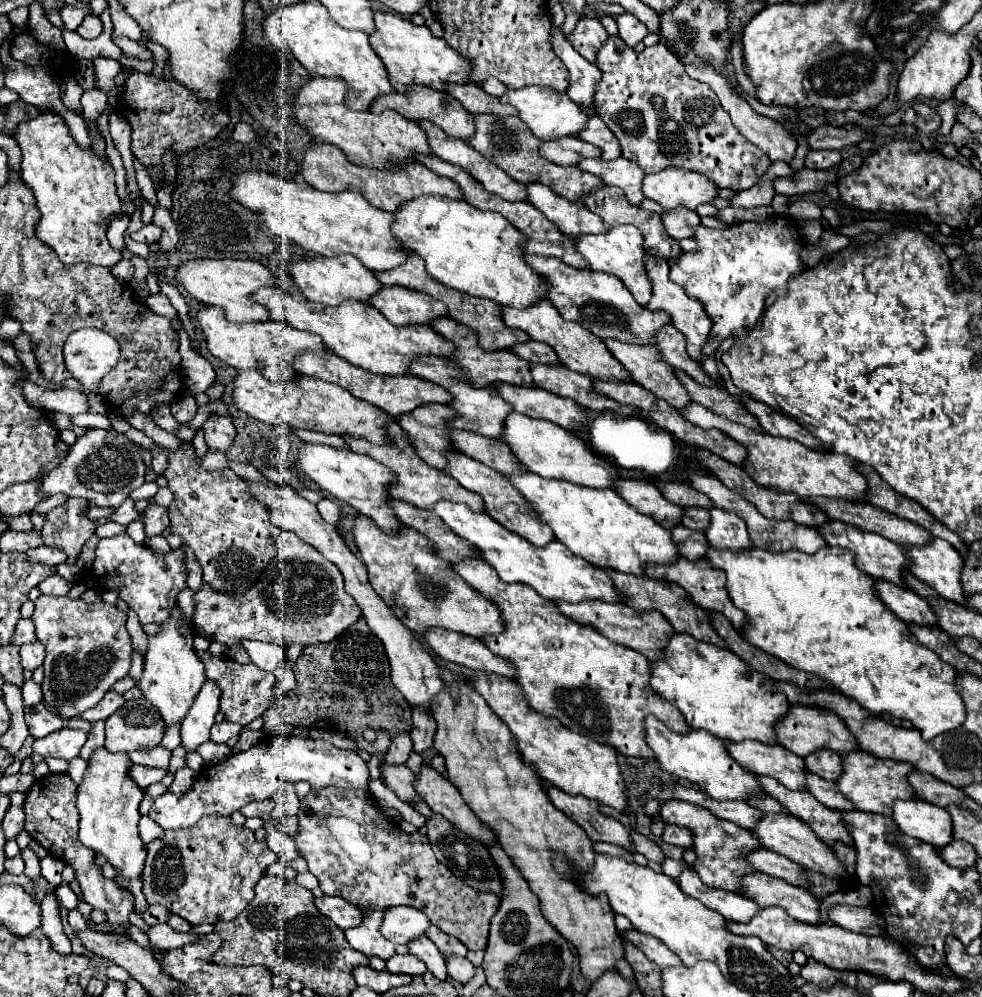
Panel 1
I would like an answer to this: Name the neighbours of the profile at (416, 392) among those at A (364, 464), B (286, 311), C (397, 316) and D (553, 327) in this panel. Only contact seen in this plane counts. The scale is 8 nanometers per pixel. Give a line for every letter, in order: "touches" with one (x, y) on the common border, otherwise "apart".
A: apart
B: touches (361, 367)
C: apart
D: apart

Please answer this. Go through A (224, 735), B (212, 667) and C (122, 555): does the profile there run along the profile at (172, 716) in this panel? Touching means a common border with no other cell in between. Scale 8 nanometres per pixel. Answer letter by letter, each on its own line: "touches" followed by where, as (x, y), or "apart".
A: apart
B: touches (202, 663)
C: touches (169, 616)

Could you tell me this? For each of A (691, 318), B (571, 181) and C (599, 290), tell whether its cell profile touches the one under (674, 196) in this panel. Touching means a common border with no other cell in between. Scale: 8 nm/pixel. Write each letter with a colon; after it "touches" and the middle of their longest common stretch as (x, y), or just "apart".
A: apart
B: apart
C: apart

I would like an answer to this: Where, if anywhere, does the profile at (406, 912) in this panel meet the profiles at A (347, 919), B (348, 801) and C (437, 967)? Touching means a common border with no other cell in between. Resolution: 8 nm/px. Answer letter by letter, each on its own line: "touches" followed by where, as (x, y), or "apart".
A: apart
B: touches (413, 907)
C: touches (415, 938)

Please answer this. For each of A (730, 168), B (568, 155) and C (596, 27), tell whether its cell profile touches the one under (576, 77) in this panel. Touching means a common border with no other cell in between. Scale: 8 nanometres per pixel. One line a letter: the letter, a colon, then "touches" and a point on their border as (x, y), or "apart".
A: touches (596, 85)
B: apart
C: touches (577, 51)

